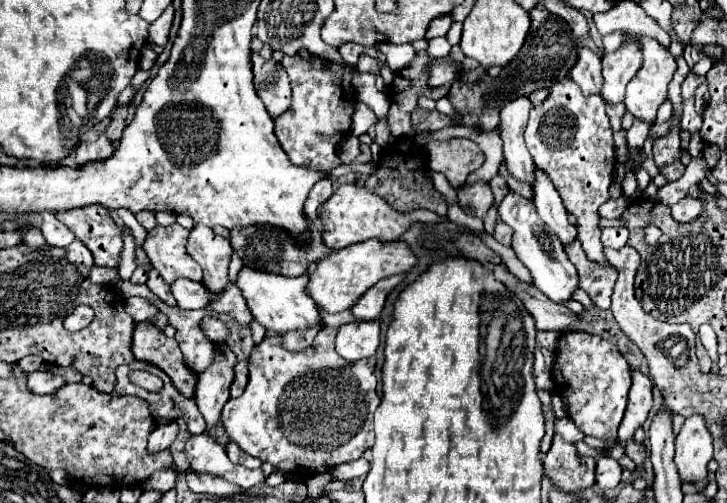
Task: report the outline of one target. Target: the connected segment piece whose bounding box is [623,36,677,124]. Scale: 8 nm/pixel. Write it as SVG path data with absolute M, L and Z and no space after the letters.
M643 36L641 38L641 44L643 44L643 66L639 68L639 72L635 74L635 78L627 84L627 92L625 92L625 108L641 122L647 122L647 124L655 124L657 120L657 110L659 106L665 102L667 98L667 86L677 70L677 64L673 60L673 56L669 54L669 50L665 50L657 40L653 38L647 38Z

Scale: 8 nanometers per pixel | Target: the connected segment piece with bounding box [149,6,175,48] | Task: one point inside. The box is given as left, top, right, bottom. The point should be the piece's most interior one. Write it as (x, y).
(159, 32)

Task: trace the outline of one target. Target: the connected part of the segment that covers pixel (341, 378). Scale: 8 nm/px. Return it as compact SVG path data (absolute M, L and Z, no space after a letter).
M323 326L313 344L301 352L283 348L281 336L265 336L265 340L253 348L249 358L249 384L243 396L231 398L221 414L229 438L235 440L241 450L263 462L271 462L277 470L287 474L313 476L329 472L343 462L357 460L371 448L375 438L373 414L381 404L381 398L377 396L375 356L347 362L335 352L335 336L335 328Z

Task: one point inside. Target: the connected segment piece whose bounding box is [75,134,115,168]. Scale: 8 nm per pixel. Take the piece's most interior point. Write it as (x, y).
(101, 149)

